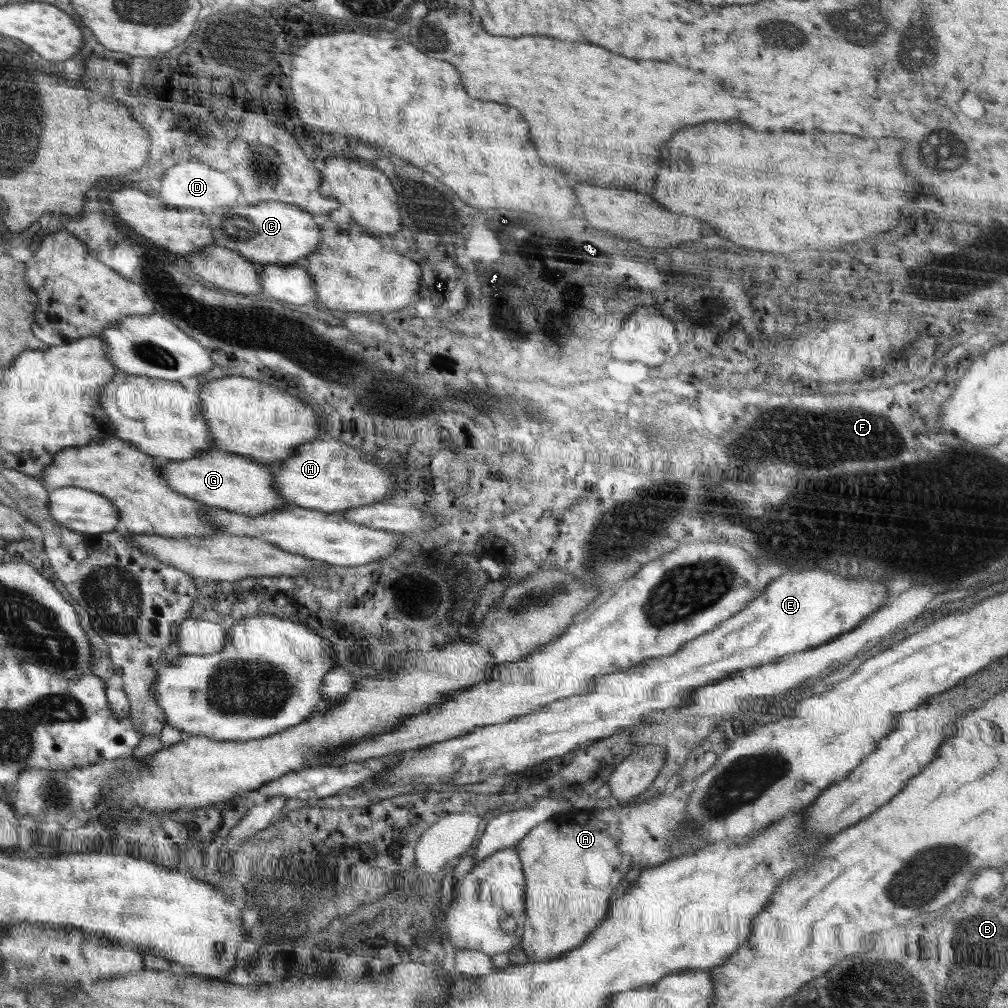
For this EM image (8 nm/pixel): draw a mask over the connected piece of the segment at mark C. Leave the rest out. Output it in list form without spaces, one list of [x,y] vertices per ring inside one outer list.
[[[270,201],[248,205],[240,203],[232,206],[224,206],[224,210],[208,210],[212,212],[210,225],[214,233],[214,244],[236,252],[242,257],[263,265],[294,265],[302,258],[308,258],[314,250],[318,250],[321,238],[319,219],[312,213],[289,205],[284,202]]]

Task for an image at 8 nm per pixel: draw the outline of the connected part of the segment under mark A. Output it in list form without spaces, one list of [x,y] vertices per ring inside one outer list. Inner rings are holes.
[[[686,780],[684,784],[680,784],[672,794],[668,796],[658,796],[658,800],[650,800],[642,806],[632,806],[628,807],[624,804],[619,804],[618,807],[613,806],[609,809],[594,809],[594,813],[584,813],[583,810],[574,811],[571,814],[571,817],[568,817],[568,814],[562,816],[557,816],[555,818],[549,819],[546,822],[537,824],[528,831],[528,834],[517,844],[514,848],[520,857],[523,873],[526,881],[526,890],[525,890],[525,899],[526,905],[525,910],[527,913],[525,919],[525,927],[523,928],[523,939],[521,940],[522,950],[526,954],[529,961],[538,962],[538,961],[549,961],[552,959],[557,959],[558,957],[564,956],[566,953],[570,953],[571,950],[578,948],[588,937],[589,934],[606,918],[607,912],[610,906],[610,902],[614,897],[614,890],[616,887],[620,886],[620,881],[624,878],[627,878],[629,872],[631,871],[631,866],[634,864],[639,864],[638,868],[650,868],[657,867],[666,861],[674,860],[678,858],[677,854],[681,853],[679,850],[669,850],[670,842],[680,841],[681,848],[685,847],[685,842],[692,839],[696,840],[695,836],[695,827],[691,826],[691,822],[687,822],[687,816],[685,816],[685,808],[687,807],[687,800],[689,799],[690,788],[692,787],[692,782]]]

